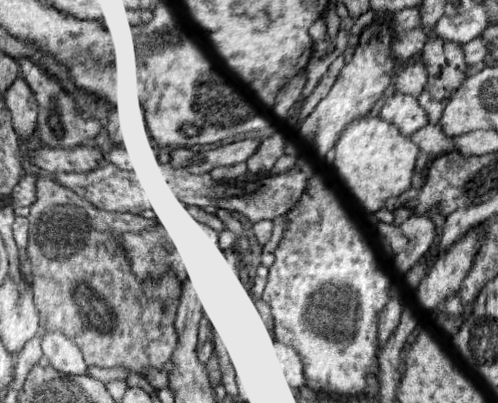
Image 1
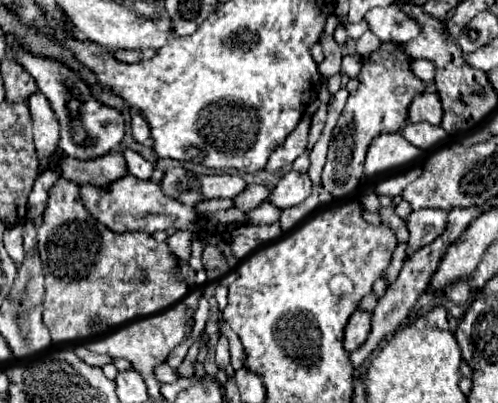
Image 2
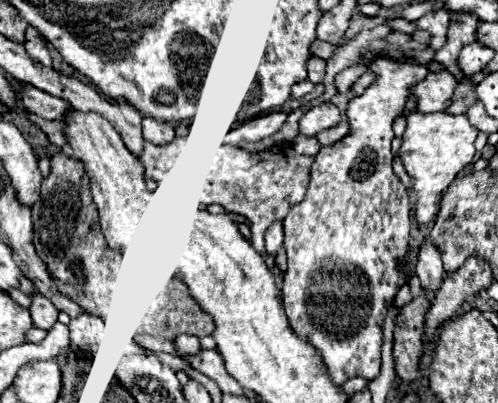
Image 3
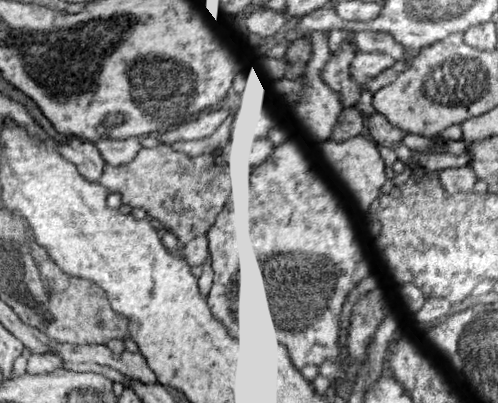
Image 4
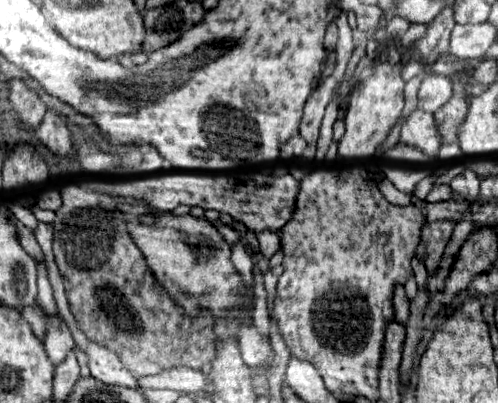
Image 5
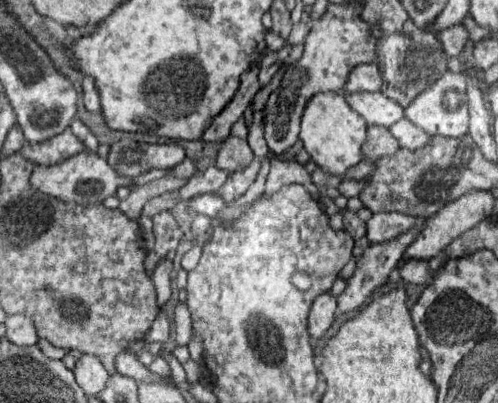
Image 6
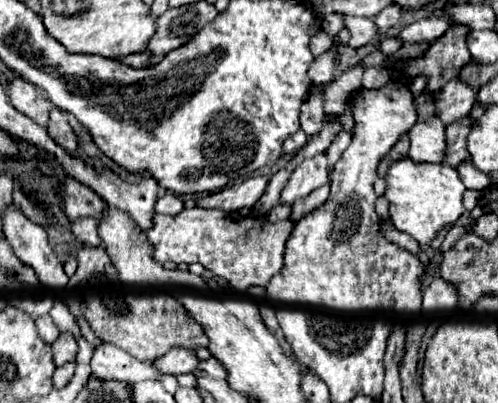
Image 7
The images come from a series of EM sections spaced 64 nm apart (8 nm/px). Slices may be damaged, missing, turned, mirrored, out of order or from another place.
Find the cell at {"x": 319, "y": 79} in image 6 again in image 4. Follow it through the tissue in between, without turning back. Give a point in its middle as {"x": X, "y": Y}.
{"x": 297, "y": 244}

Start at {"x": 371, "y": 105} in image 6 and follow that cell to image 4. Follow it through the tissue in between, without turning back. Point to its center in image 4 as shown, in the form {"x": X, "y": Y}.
{"x": 315, "y": 118}

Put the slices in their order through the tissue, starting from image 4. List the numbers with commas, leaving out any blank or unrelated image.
4, 3, 7, 5, 1, 2, 6

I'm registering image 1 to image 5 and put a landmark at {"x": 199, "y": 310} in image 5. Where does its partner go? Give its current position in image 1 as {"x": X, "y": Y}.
{"x": 160, "y": 304}

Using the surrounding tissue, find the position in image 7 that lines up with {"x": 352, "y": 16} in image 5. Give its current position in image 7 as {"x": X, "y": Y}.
{"x": 344, "y": 29}

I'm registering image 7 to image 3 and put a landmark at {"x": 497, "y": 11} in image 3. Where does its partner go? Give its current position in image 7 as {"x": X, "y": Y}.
{"x": 483, "y": 40}

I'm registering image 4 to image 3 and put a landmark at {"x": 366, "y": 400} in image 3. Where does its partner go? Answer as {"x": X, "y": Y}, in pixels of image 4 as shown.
{"x": 324, "y": 392}

